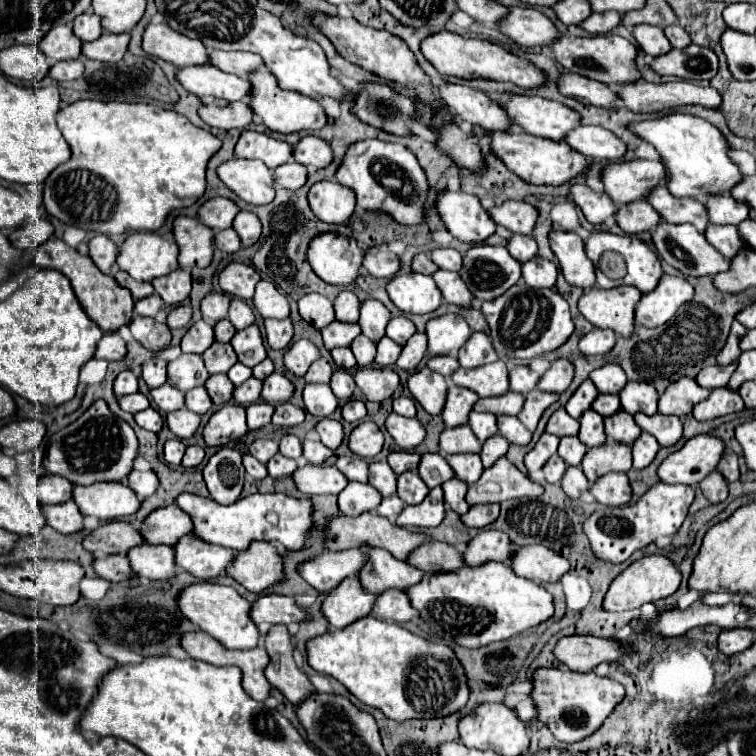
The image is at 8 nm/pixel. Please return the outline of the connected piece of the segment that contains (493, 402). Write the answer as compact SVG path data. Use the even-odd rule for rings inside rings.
M506 392L504 396L494 398L480 398L474 406L476 412L492 412L492 414L508 414L516 416L524 406L524 394L518 392Z

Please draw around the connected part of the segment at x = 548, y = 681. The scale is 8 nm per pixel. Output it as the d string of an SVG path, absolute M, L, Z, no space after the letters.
M538 668L534 672L532 700L536 702L538 720L544 722L556 740L572 744L592 736L614 708L624 700L624 686L612 678L596 676L594 672L580 674L564 668Z

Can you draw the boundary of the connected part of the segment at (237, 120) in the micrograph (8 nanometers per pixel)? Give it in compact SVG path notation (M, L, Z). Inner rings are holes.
M206 100L204 106L198 110L200 118L220 130L244 130L254 122L254 112L248 102L222 102L222 100Z

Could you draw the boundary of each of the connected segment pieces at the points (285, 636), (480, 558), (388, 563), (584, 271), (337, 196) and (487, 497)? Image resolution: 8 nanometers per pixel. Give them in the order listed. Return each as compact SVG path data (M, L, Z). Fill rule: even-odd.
M286 626L272 628L272 632L266 634L266 650L270 654L270 664L264 674L294 706L302 704L316 692L308 676L294 662L294 644Z
M480 530L480 534L470 540L468 550L464 554L464 562L474 568L486 562L508 562L512 554L514 548L508 534L498 530Z
M370 548L370 560L364 572L360 572L360 580L368 592L386 592L390 588L408 590L410 586L418 584L422 576L424 572L410 566L408 562L392 558L390 552L380 548Z
M554 230L550 232L550 244L568 284L578 288L592 288L596 284L596 266L586 256L584 240L578 234Z
M336 180L316 182L308 192L308 202L312 212L330 224L346 224L356 208L354 192Z
M500 458L492 468L480 476L476 484L470 484L466 500L470 506L476 504L500 504L518 498L536 498L542 494L542 486L522 474L512 462Z

